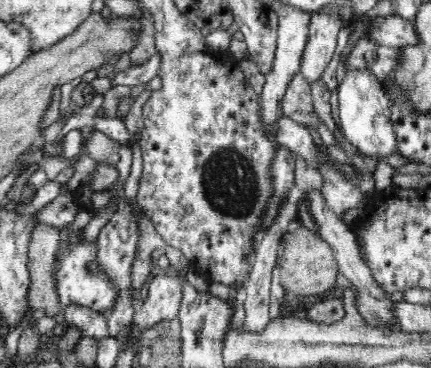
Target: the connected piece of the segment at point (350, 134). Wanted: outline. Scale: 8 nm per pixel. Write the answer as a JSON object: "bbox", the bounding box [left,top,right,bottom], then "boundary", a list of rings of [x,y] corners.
{"bbox":[338,69,397,158],"boundary":[[[367,69],[348,71],[338,87],[338,108],[345,139],[363,156],[384,158],[397,148],[397,137],[392,124],[392,106],[381,81]]]}

